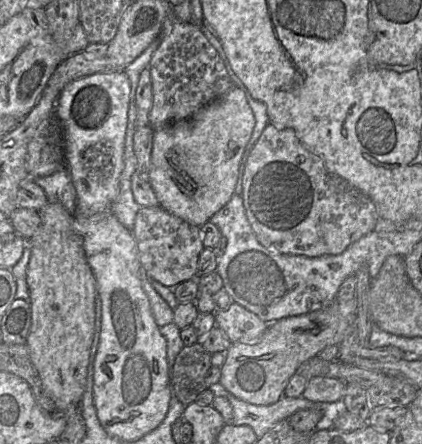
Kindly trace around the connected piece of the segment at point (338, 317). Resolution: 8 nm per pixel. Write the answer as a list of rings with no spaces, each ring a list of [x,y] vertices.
[[[335,300],[328,307],[299,316],[282,318],[269,324],[254,344],[231,343],[221,366],[219,385],[223,390],[254,405],[271,405],[283,395],[291,377],[307,360],[330,345],[339,345],[347,330],[347,320]]]

